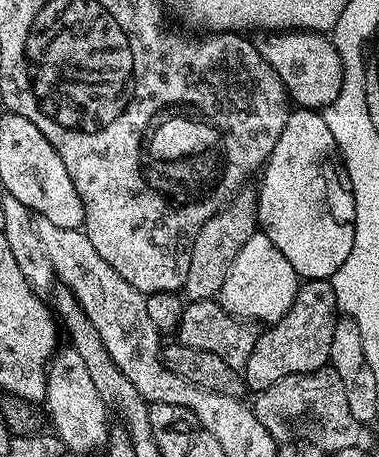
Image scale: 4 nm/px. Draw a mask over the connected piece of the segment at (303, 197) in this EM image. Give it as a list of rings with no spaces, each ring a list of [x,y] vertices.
[[[302,107],[289,111],[286,126],[278,142],[274,142],[274,150],[259,173],[259,180],[260,188],[256,192],[259,231],[264,232],[266,238],[278,246],[278,250],[282,250],[282,258],[294,266],[297,277],[305,281],[329,279],[342,266],[342,262],[346,262],[354,246],[356,203],[348,186],[340,151],[336,149],[334,134],[330,134],[330,126],[326,126],[319,111]]]

